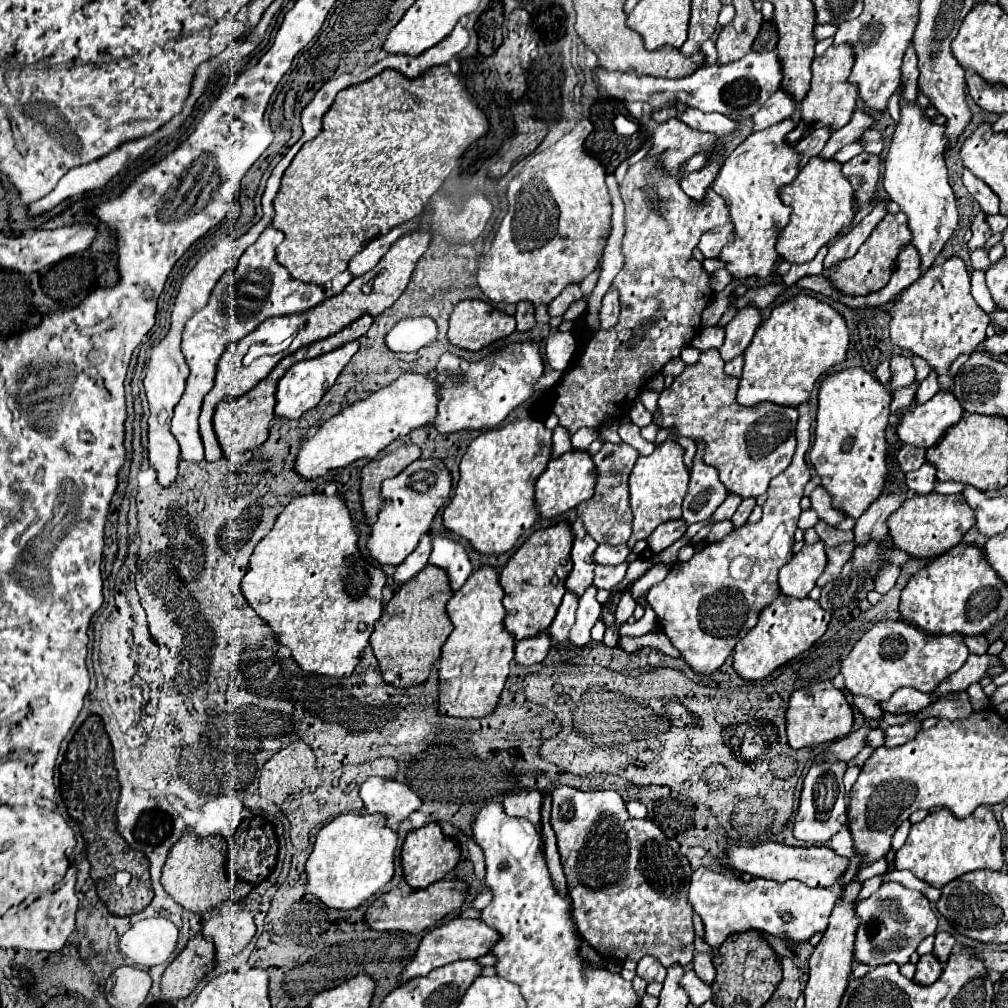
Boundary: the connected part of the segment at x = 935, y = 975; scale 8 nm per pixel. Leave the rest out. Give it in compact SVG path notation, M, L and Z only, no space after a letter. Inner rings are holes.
M933 953L921 955L919 963L917 963L917 973L915 973L915 981L921 985L929 985L935 983L939 979L943 971L943 965L937 961L937 957Z

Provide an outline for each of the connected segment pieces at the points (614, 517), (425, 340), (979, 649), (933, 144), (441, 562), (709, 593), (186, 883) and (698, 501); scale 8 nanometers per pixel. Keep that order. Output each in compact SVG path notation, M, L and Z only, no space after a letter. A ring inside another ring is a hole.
M603 443L601 451L593 455L595 467L597 467L597 485L595 485L595 495L589 501L583 501L577 505L577 513L583 515L583 525L587 533L601 543L607 545L621 545L627 543L631 535L631 505L629 505L629 473L637 461L639 453L625 445L625 443Z
M431 317L401 319L385 339L391 351L419 351L437 339L437 323Z
M979 635L979 637L965 637L965 643L967 643L969 651L975 653L975 655L983 655L989 649L989 641L983 635Z
M901 97L899 107L901 121L895 129L891 147L885 157L883 187L889 199L895 201L907 215L907 225L913 235L911 245L917 247L921 259L919 269L925 271L929 265L933 265L935 257L941 253L959 221L953 189L947 181L945 167L945 149L949 141L945 137L945 125L933 123L933 119L925 115L925 109L917 101L905 101Z
M433 535L433 551L429 563L449 573L449 581L453 589L459 589L473 571L465 547L445 535Z
M807 415L799 417L797 423L797 451L793 455L791 465L773 477L767 489L767 501L763 503L763 517L757 523L745 523L737 529L733 529L727 537L723 537L717 543L707 543L701 551L697 551L689 561L685 563L673 563L669 569L669 575L653 585L647 593L647 603L655 609L659 625L663 633L673 641L673 647L681 651L681 657L685 663L695 671L695 673L715 673L725 659L731 655L735 645L757 625L757 617L763 607L767 607L771 601L775 601L781 595L779 583L777 583L777 573L787 561L793 557L793 533L797 529L797 521L801 515L801 499L803 499L803 489L811 479L811 471L805 463L805 453L811 443L811 421Z
M183 835L169 851L161 885L179 905L193 913L207 913L225 901L233 897L245 897L253 890L253 885L244 881L237 881L233 886L227 869L227 841L221 835L211 835L205 839Z
M695 441L695 445L697 453L693 457L689 491L683 499L683 519L689 525L697 521L707 521L727 497L727 489L725 485L721 485L717 469L701 461L701 441Z

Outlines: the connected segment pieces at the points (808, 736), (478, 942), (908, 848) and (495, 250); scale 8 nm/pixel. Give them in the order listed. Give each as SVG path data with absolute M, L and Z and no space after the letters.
M821 681L817 685L799 689L791 695L791 701L787 707L787 737L793 749L815 747L821 743L837 741L851 731L851 725L853 725L851 705L831 681Z
M461 917L451 919L451 921L443 923L443 925L439 925L437 929L429 931L429 933L423 937L423 941L421 941L421 945L419 945L419 949L417 949L415 959L403 969L401 979L403 979L403 981L409 981L409 979L413 979L413 977L427 975L429 971L433 971L433 969L437 969L437 967L443 967L443 965L447 965L447 963L459 961L459 959L477 959L477 957L483 957L483 955L487 955L487 953L491 951L491 947L493 947L499 939L501 939L501 935L499 935L493 927L485 925L481 919L461 919Z
M979 807L969 817L959 819L951 811L941 809L929 813L921 823L913 823L905 845L895 853L893 867L907 869L921 881L943 887L949 881L977 869L999 871L1003 867L1003 833L997 819L991 813L991 807Z
M581 119L561 141L541 153L533 153L519 175L511 181L507 191L509 211L477 265L478 286L491 301L531 301L533 305L549 305L569 283L579 283L591 271L595 271L603 251L603 241L611 231L611 199L605 185L607 173L603 161L585 149L585 139L591 133L593 123L589 119Z

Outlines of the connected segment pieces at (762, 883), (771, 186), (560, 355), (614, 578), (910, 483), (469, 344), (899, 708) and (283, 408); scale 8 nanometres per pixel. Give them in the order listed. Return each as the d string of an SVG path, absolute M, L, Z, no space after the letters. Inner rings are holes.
M699 867L691 875L689 887L689 903L697 915L701 915L705 923L705 941L717 949L727 935L739 931L761 931L771 935L787 935L793 941L807 941L813 933L825 931L829 923L831 909L837 901L837 893L825 887L807 887L801 881L767 881L767 879L751 879L745 883L733 875L721 875ZM783 913L791 913L793 921L785 923L781 919Z
M785 119L777 125L771 125L769 129L749 135L725 159L717 173L717 181L711 185L711 189L725 199L735 225L735 243L721 251L721 259L727 261L727 269L733 273L733 277L745 279L749 275L757 275L761 283L773 283L771 271L779 257L775 251L777 229L789 223L791 213L791 209L779 199L779 187L791 183L797 177L801 161L801 153L797 153L795 147L785 141L787 133L791 133L795 127L797 123L793 119Z
M555 333L547 339L547 347L545 347L547 363L557 371L565 371L571 357L575 355L575 349L577 349L577 341L571 333Z
M621 563L617 567L607 567L607 565L597 565L595 567L595 579L593 583L597 585L597 589L607 589L611 591L613 587L617 587L623 577L625 577L625 571L627 571L627 565L629 563Z
M925 463L921 469L917 471L911 471L911 473L905 473L905 479L907 479L907 489L911 493L931 493L933 491L933 483L935 483L935 469L933 469L933 463Z
M481 299L457 303L449 319L449 341L463 349L477 351L495 339L515 331L515 317L507 315Z
M905 687L905 689L899 689L891 695L891 699L883 701L881 703L881 709L883 711L889 711L889 713L919 713L923 711L927 705L931 703L931 697L917 691L917 689L911 689L911 687Z
M349 341L347 345L339 347L337 351L329 351L325 355L319 355L317 359L307 359L307 361L299 361L297 365L293 365L279 381L277 385L277 405L275 405L275 415L285 417L285 419L299 419L305 411L313 409L321 397L325 395L325 391L335 383L335 379L339 377L339 373L343 371L343 367L349 363L349 359L357 353L359 349L359 341Z

